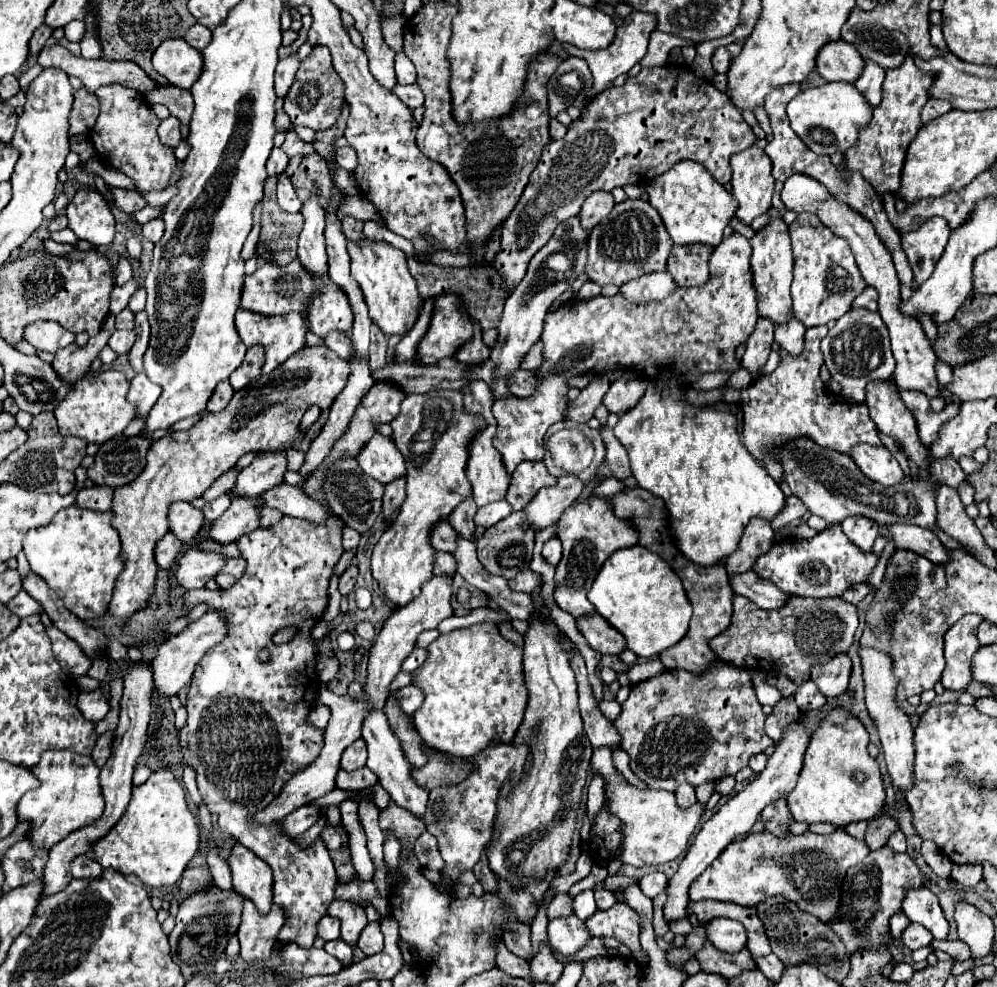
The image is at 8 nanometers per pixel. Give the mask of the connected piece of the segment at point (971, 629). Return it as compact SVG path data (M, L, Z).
M964 615L958 619L944 635L944 657L946 669L942 673L942 683L946 689L966 689L972 683L970 661L978 651L980 643L976 639L976 629L980 625L980 615Z

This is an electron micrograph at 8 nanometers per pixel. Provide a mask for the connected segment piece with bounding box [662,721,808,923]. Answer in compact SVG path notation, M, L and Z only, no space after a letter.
M796 721L796 727L792 727L792 731L788 731L788 735L784 735L784 743L776 745L776 751L772 757L768 757L768 763L766 763L766 769L762 773L758 773L740 793L732 795L724 805L720 805L720 809L712 815L712 819L708 819L700 833L694 837L686 857L682 859L678 871L674 873L674 877L668 881L668 887L666 887L666 903L664 903L664 921L670 923L670 921L678 921L678 919L684 919L686 917L686 907L688 907L688 887L690 883L726 849L728 843L734 841L736 835L742 835L746 831L750 831L750 827L756 823L756 819L760 817L762 809L776 801L778 797L782 797L784 793L788 795L796 781L798 781L798 775L800 775L800 769L802 769L802 761L804 761L804 751L808 747L808 735L802 727L802 721Z

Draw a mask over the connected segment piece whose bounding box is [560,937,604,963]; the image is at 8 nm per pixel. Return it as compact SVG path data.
M594 937L594 941L588 943L588 947L584 947L584 951L580 951L580 955L576 955L576 959L560 959L560 961L564 961L564 963L568 963L568 961L584 961L584 959L598 957L598 955L604 955L604 945L600 943L600 939Z

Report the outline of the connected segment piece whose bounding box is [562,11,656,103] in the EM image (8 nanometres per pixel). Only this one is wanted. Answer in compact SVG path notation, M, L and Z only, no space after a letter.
M634 11L626 17L624 25L616 31L616 37L612 41L610 47L606 49L600 49L600 51L588 51L588 49L578 49L578 47L572 47L572 45L564 45L562 47L566 49L568 55L578 55L578 57L584 57L588 61L588 67L592 71L592 77L594 77L594 83L592 83L592 91L590 91L590 97L588 97L588 103L594 99L594 95L602 93L604 89L608 89L612 85L612 81L622 75L622 73L628 73L644 55L646 55L646 49L648 49L648 39L650 39L650 33L654 31L656 27L656 17L654 15L648 15L648 13L640 13L640 11Z

